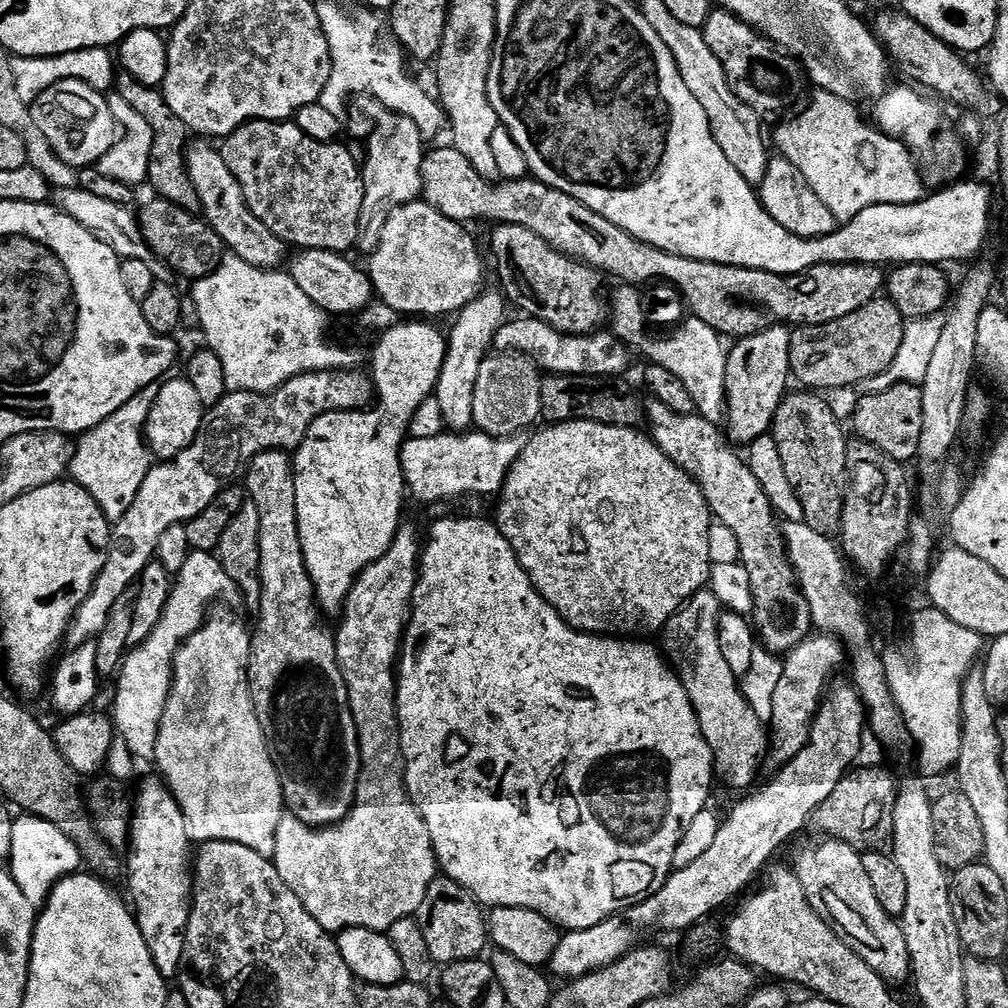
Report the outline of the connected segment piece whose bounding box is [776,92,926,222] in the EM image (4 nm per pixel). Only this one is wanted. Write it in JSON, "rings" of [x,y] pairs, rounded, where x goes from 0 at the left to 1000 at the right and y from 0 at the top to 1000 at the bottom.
{"rings":[[[813,91],[811,96],[799,111],[777,120],[779,123],[770,131],[770,147],[777,158],[793,169],[794,176],[812,192],[830,220],[847,217],[859,204],[906,202],[917,197],[917,176],[894,139],[878,135],[859,121],[854,108],[841,99],[822,91]]]}

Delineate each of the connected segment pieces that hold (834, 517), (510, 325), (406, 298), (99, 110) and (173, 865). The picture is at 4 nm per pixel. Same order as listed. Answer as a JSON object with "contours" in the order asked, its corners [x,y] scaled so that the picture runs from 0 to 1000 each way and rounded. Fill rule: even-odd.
{"contours":[[[[806,387],[790,388],[794,389],[788,390],[787,388],[779,392],[778,398],[772,403],[764,431],[772,438],[780,474],[784,474],[784,482],[788,482],[788,490],[792,490],[792,498],[796,498],[797,519],[812,526],[812,530],[825,534],[832,529],[835,522],[837,491],[841,488],[841,441],[843,437],[842,434],[837,434],[837,425],[833,422],[828,407],[813,394],[816,392]]],[[[527,315],[505,316],[488,336],[488,345],[496,351],[515,351],[529,357],[537,370],[550,373],[610,373],[620,372],[624,346],[606,328],[596,327],[585,333],[566,333]]],[[[424,200],[398,202],[386,210],[389,211],[384,211],[377,228],[377,239],[368,247],[369,255],[363,261],[375,298],[393,310],[402,310],[400,313],[405,315],[433,315],[429,313],[447,314],[476,293],[481,285],[480,260],[471,236],[460,227],[463,225],[457,219],[442,216],[442,212],[431,208]]],[[[63,79],[50,85],[50,89],[42,92],[30,106],[34,113],[34,121],[38,121],[38,129],[46,133],[46,141],[50,141],[54,153],[58,153],[58,157],[62,157],[62,161],[65,161],[70,167],[78,169],[92,166],[107,152],[109,145],[113,145],[113,141],[117,138],[117,124],[113,113],[109,113],[107,95],[102,91],[93,90],[80,79]]],[[[154,773],[141,775],[139,783],[133,786],[129,836],[125,841],[126,888],[141,923],[141,931],[145,931],[145,942],[149,942],[153,958],[157,958],[157,966],[161,966],[163,972],[171,974],[179,967],[183,928],[187,918],[188,834],[185,812],[173,788],[162,773]]]]}

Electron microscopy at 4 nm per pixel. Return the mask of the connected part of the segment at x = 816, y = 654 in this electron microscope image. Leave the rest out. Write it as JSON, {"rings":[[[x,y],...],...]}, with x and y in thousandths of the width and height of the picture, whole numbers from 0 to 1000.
{"rings":[[[806,629],[781,648],[778,664],[768,689],[768,708],[764,717],[764,745],[760,751],[767,763],[773,764],[785,756],[800,741],[806,727],[806,714],[813,705],[829,666],[839,659],[839,643],[829,632]]]}

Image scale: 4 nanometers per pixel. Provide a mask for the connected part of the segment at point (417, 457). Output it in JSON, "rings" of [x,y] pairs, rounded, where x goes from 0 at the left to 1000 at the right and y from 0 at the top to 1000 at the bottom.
{"rings":[[[475,427],[438,431],[431,435],[406,435],[397,444],[397,462],[404,491],[417,500],[429,500],[443,492],[460,492],[463,488],[491,493],[500,484],[521,439],[521,434],[516,431],[486,433]]]}

